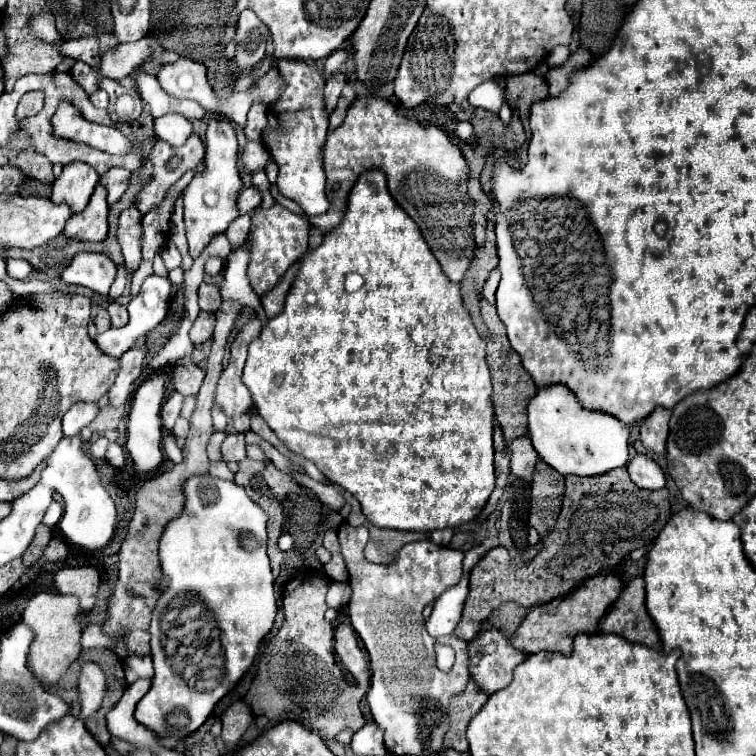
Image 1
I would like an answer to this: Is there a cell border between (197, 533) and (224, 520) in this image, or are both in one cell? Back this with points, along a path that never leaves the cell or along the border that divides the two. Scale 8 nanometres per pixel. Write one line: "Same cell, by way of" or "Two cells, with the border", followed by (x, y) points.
Same cell, by way of (210, 523)

